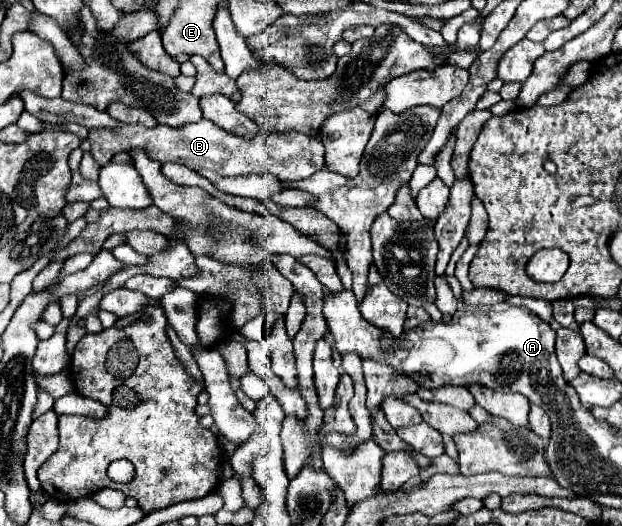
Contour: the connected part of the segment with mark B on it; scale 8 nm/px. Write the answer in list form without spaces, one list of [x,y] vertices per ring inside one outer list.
[[[200,119],[198,123],[182,125],[180,129],[172,129],[168,125],[156,125],[148,129],[140,123],[136,125],[120,125],[118,129],[91,129],[88,139],[90,152],[94,159],[104,167],[116,153],[126,149],[144,149],[150,159],[166,163],[182,163],[190,169],[214,169],[220,175],[250,175],[250,173],[272,173],[280,181],[302,181],[312,173],[324,169],[324,145],[318,139],[310,139],[304,133],[258,133],[252,139],[238,137],[234,133],[226,133],[218,125],[208,119]]]

